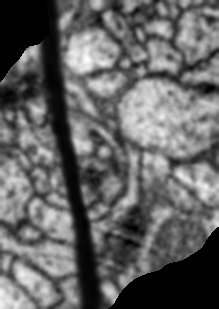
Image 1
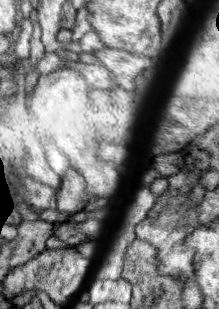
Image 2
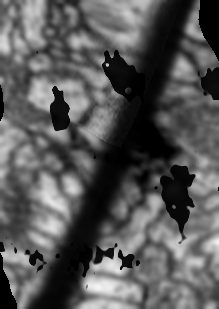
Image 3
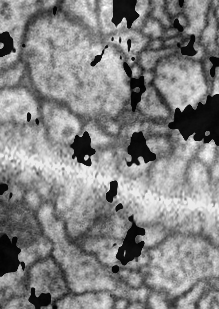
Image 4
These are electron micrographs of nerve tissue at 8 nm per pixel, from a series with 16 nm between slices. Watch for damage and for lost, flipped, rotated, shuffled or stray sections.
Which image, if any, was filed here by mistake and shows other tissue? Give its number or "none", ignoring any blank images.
none

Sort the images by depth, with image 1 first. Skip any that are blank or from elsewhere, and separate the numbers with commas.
1, 3, 4, 2

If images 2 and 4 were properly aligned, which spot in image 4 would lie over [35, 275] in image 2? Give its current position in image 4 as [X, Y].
[210, 262]

